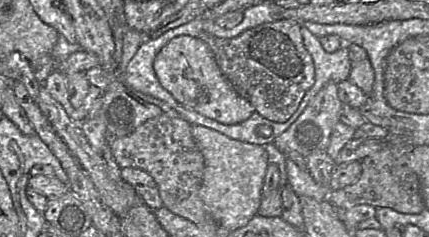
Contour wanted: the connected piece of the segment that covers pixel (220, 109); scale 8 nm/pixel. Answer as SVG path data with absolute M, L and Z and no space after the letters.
M181 35L171 39L156 55L153 69L160 84L185 108L226 125L235 125L255 113L221 72L209 45L202 39Z

